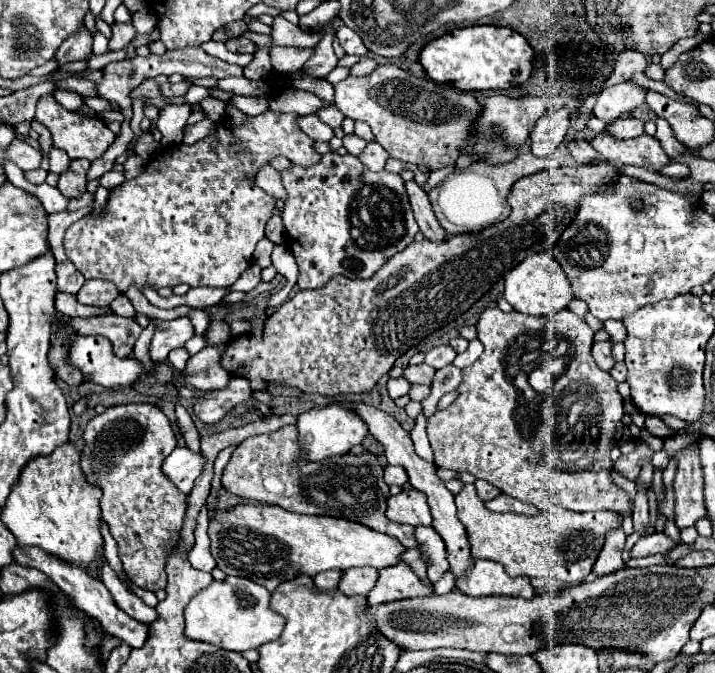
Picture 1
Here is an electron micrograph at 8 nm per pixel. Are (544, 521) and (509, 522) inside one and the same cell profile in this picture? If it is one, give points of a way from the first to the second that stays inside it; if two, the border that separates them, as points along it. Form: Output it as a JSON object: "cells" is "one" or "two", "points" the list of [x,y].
{"cells":"one","points":[[526,525]]}

